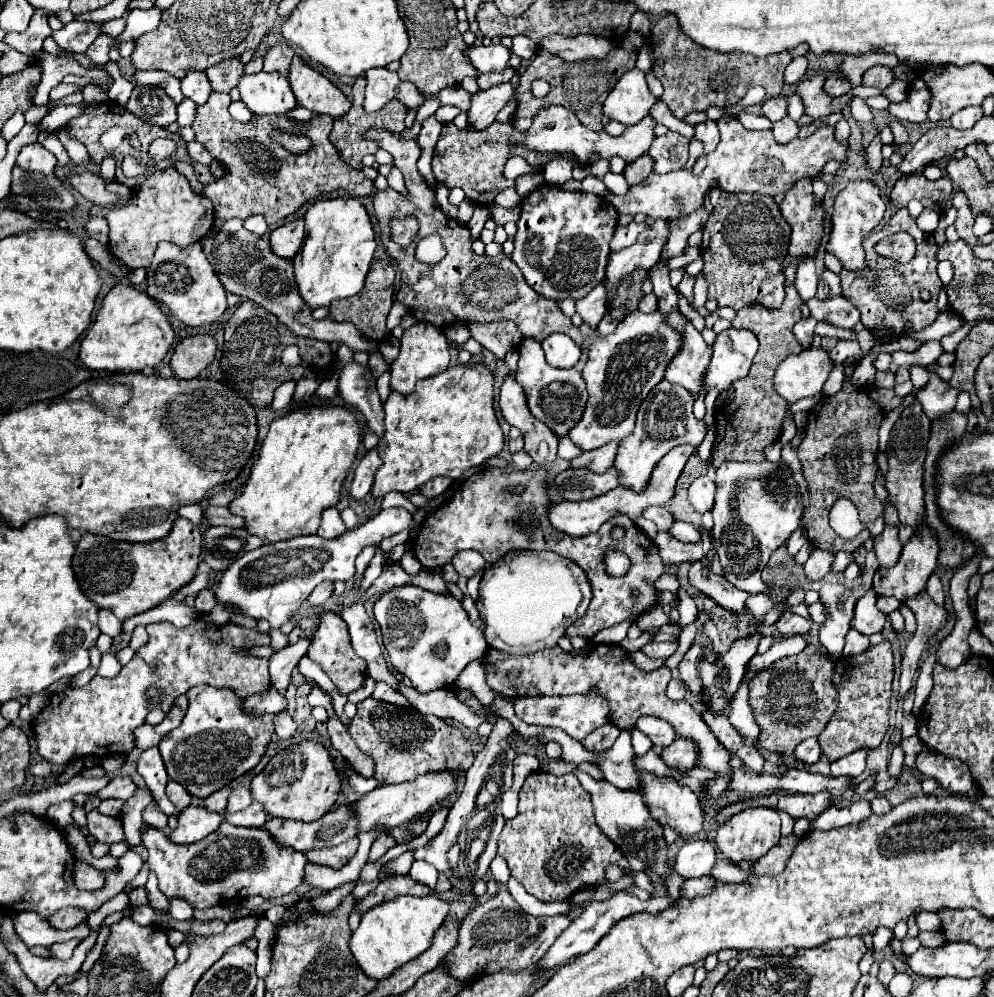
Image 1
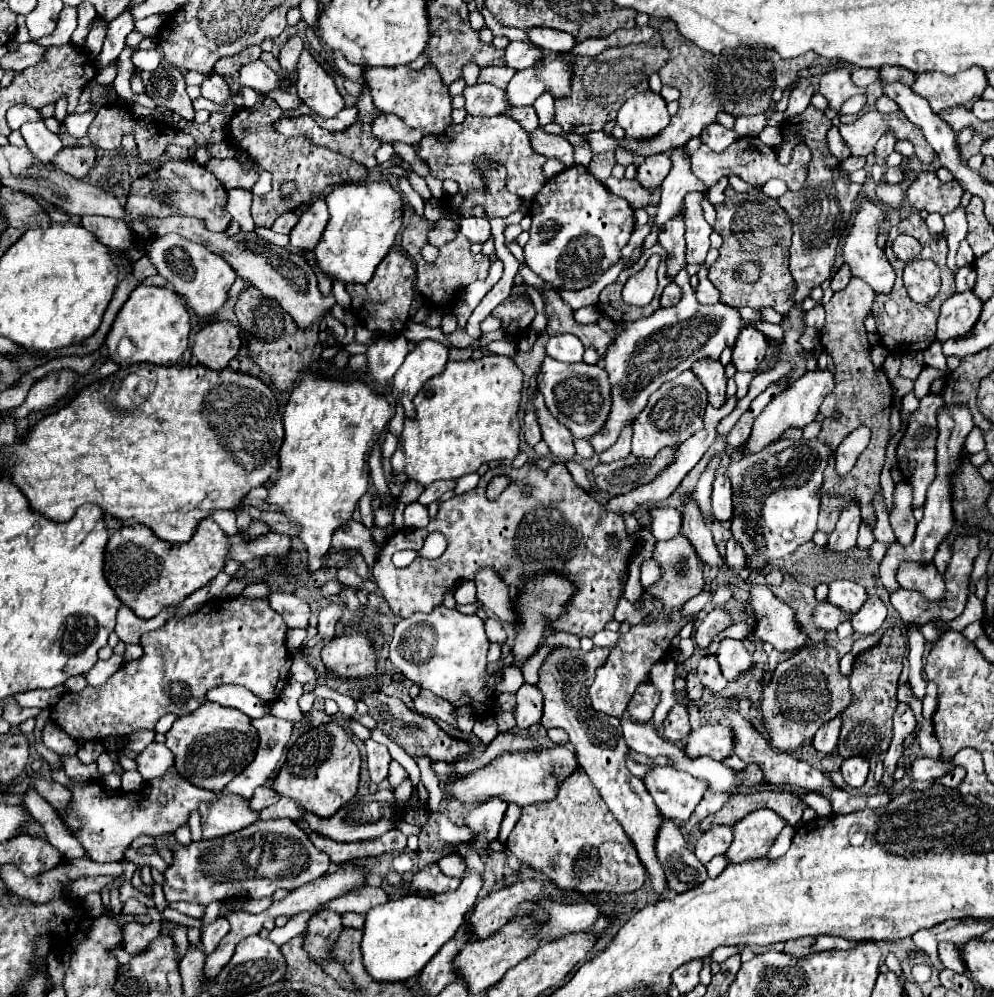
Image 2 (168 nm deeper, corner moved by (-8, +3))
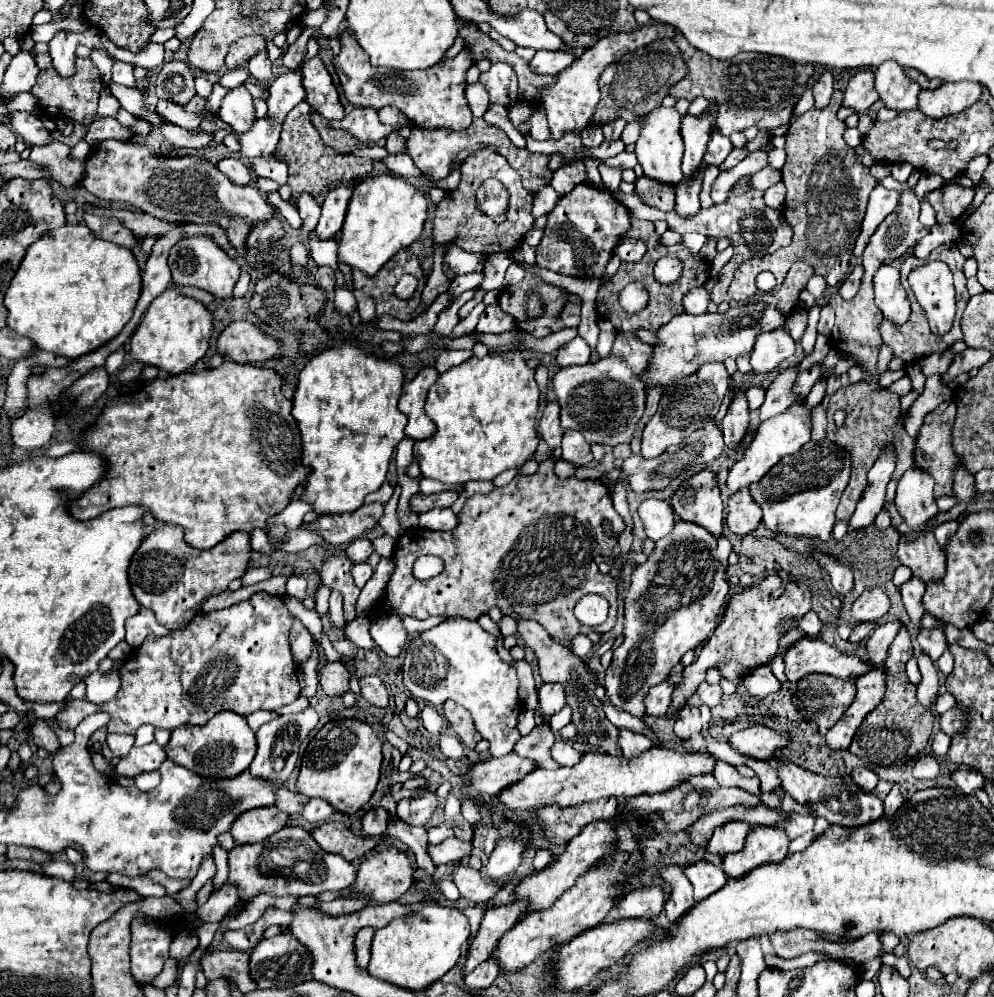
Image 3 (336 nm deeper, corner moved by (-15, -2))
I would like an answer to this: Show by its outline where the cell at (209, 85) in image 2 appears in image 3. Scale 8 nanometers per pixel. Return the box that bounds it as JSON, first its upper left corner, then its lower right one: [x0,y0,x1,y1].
[218,86,258,134]

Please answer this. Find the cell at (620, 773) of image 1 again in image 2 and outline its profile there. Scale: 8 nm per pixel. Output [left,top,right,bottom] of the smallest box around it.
[645,767,707,821]

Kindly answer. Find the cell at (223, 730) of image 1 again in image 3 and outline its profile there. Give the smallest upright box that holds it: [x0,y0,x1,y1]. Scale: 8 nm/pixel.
[164,712,256,778]

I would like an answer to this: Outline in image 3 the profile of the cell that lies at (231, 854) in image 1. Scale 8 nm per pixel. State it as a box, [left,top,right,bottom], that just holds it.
[228,826,356,898]

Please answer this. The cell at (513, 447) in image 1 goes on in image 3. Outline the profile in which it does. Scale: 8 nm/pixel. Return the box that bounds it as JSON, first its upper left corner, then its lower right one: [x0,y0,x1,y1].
[538,400,564,448]

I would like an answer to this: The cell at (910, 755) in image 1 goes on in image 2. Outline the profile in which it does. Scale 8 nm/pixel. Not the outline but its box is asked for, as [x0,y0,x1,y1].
[933,767,966,789]

